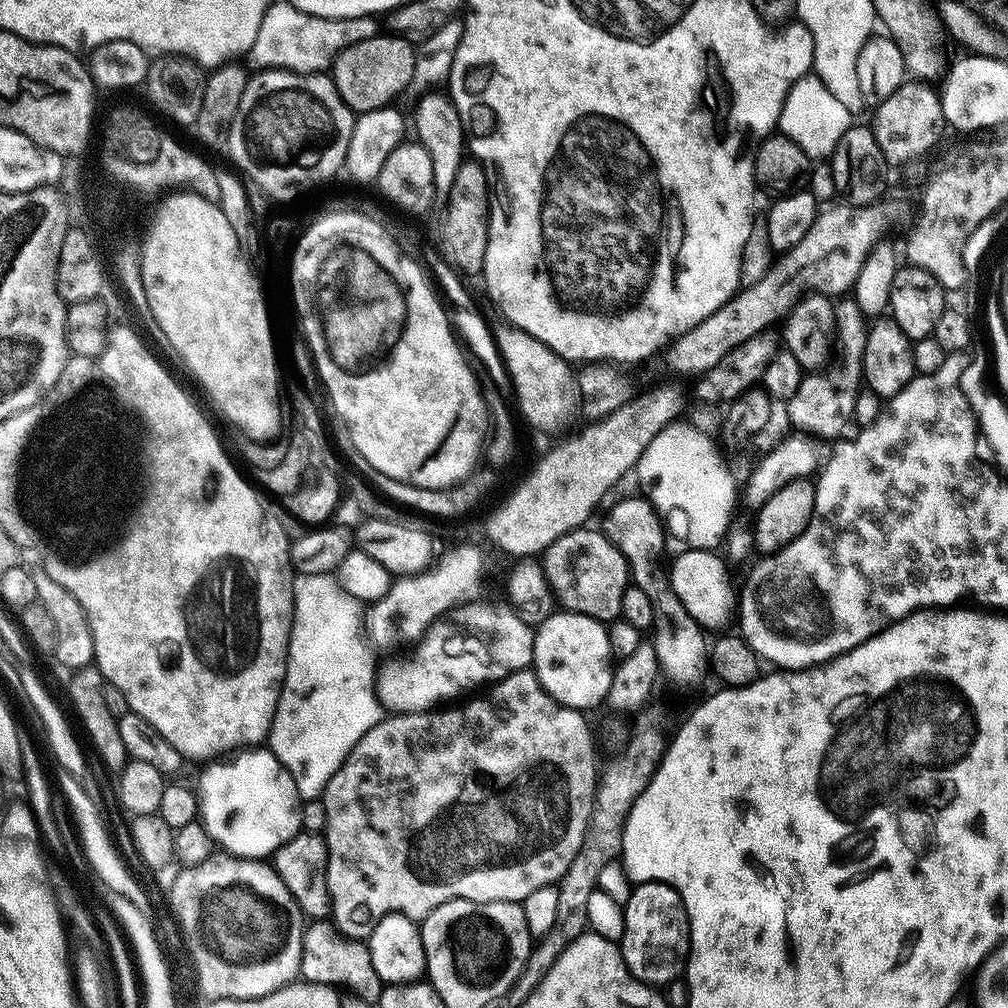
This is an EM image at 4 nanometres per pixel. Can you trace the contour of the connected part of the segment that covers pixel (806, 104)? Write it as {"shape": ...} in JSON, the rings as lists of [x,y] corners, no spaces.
{"shape":[[[809,74],[798,78],[798,82],[794,82],[794,86],[786,94],[786,102],[780,111],[778,132],[779,135],[790,138],[790,142],[802,146],[804,153],[814,162],[824,162],[831,157],[842,134],[846,134],[846,130],[853,127],[853,124],[854,116],[850,110],[846,110],[830,94],[815,74]]]}

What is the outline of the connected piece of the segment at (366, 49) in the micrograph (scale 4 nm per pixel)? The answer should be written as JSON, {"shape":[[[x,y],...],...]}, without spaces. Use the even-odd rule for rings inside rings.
{"shape":[[[379,34],[364,42],[346,46],[337,54],[330,67],[330,75],[342,102],[353,113],[369,112],[389,107],[395,96],[407,90],[415,78],[417,49],[409,40],[395,34]]]}

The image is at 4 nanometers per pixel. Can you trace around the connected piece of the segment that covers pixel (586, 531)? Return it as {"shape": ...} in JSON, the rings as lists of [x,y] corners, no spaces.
{"shape":[[[592,526],[577,528],[558,538],[545,552],[542,553],[544,576],[557,595],[559,603],[569,612],[581,612],[590,618],[601,622],[611,622],[621,619],[624,606],[624,596],[630,587],[628,563],[626,558],[613,544],[608,541],[603,531],[592,529]]]}

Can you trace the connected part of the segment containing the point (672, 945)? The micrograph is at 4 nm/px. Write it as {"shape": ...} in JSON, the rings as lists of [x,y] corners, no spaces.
{"shape":[[[642,883],[631,890],[622,906],[624,932],[619,940],[620,952],[632,977],[652,987],[662,988],[685,971],[689,948],[688,915],[681,896],[666,883]]]}

